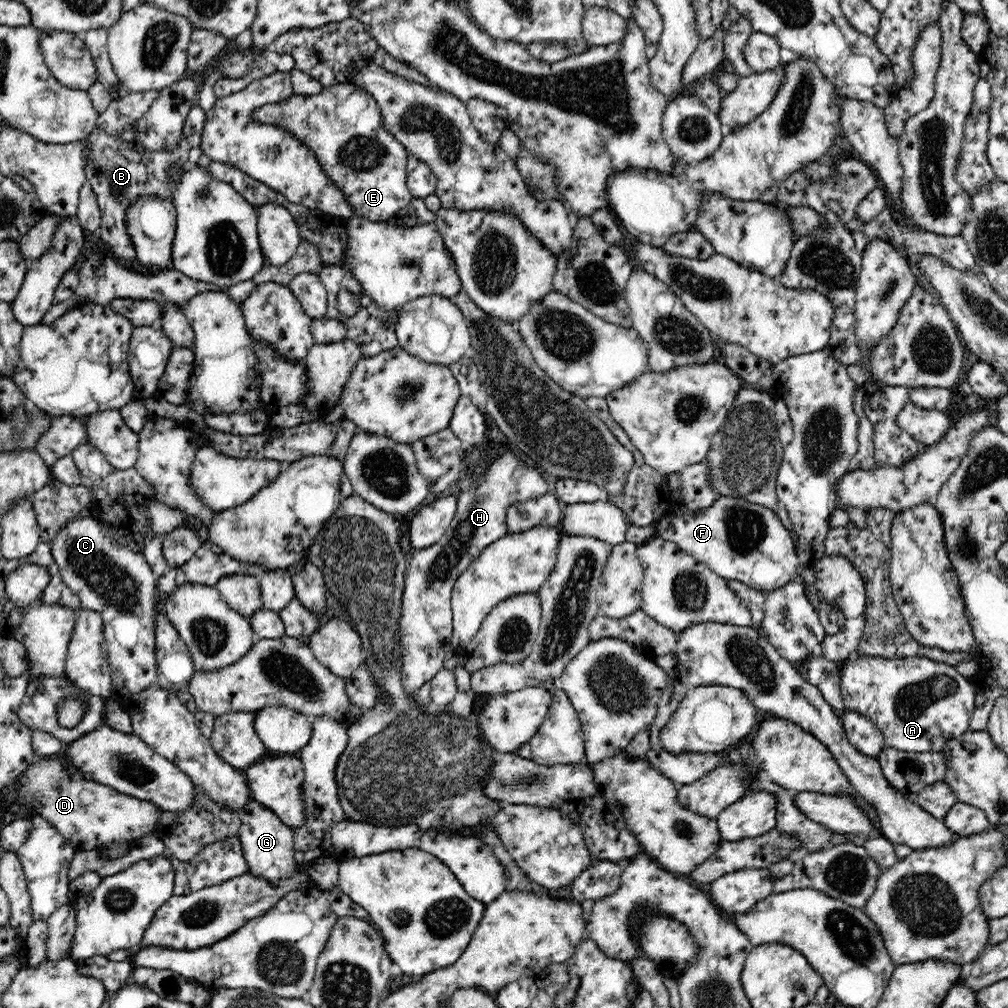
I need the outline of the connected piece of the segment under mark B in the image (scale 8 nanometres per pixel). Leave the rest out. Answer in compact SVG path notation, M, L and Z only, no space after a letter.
M193 105L188 109L185 124L183 125L183 136L179 145L172 150L149 151L144 145L137 141L124 141L120 137L108 135L96 126L92 133L82 142L86 145L86 167L85 178L90 183L98 208L101 212L101 225L98 234L108 249L124 260L136 260L136 251L127 232L126 208L132 200L136 200L142 194L150 194L154 198L168 199L173 193L174 183L168 181L167 169L171 165L182 165L189 163L188 152L191 148L200 145L202 128L204 128L205 111Z

